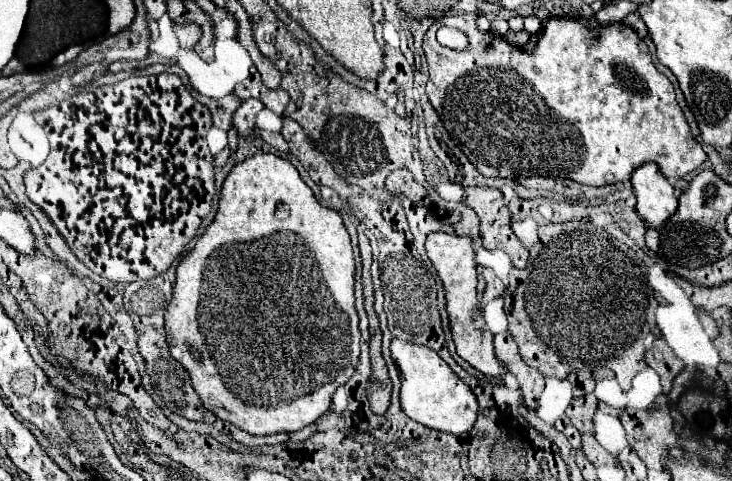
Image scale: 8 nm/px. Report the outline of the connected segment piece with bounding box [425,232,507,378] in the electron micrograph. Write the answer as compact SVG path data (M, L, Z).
M435 232L427 236L425 242L427 256L433 262L439 278L445 286L445 298L447 298L447 312L449 312L449 328L453 334L453 342L457 346L457 354L467 360L473 368L483 372L485 376L503 376L507 372L507 366L495 356L493 348L493 334L487 330L487 324L483 320L479 298L477 298L477 262L475 262L475 248L471 236L455 236L455 234L443 234Z

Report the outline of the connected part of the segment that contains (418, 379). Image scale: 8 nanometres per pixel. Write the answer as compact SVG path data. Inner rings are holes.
M393 338L391 356L401 372L401 408L415 422L447 434L467 434L479 414L479 402L473 390L449 368L449 364L425 346Z

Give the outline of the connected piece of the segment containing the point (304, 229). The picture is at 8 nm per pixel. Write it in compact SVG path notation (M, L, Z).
M257 154L235 164L223 182L219 210L215 220L207 226L205 234L197 240L195 248L183 256L177 266L177 282L173 286L173 300L165 312L165 328L169 334L169 348L177 362L189 372L195 392L209 412L217 418L235 424L237 428L253 436L269 436L277 432L297 432L321 418L331 406L331 398L339 386L343 386L355 370L359 358L359 316L355 310L355 258L349 234L341 216L335 210L323 208L313 196L311 188L301 180L297 168L275 154Z

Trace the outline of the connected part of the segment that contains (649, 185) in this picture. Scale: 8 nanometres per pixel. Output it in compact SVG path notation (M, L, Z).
M643 164L633 172L633 190L637 194L637 214L651 226L661 226L675 210L675 188L667 182L655 164Z

